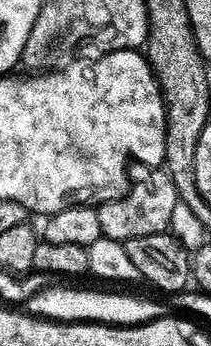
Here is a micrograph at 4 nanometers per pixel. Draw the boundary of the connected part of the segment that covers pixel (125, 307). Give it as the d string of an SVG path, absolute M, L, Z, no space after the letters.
M49 286L25 302L25 311L33 317L51 321L88 321L94 324L141 325L168 314L168 306L129 293L83 289L81 287Z

